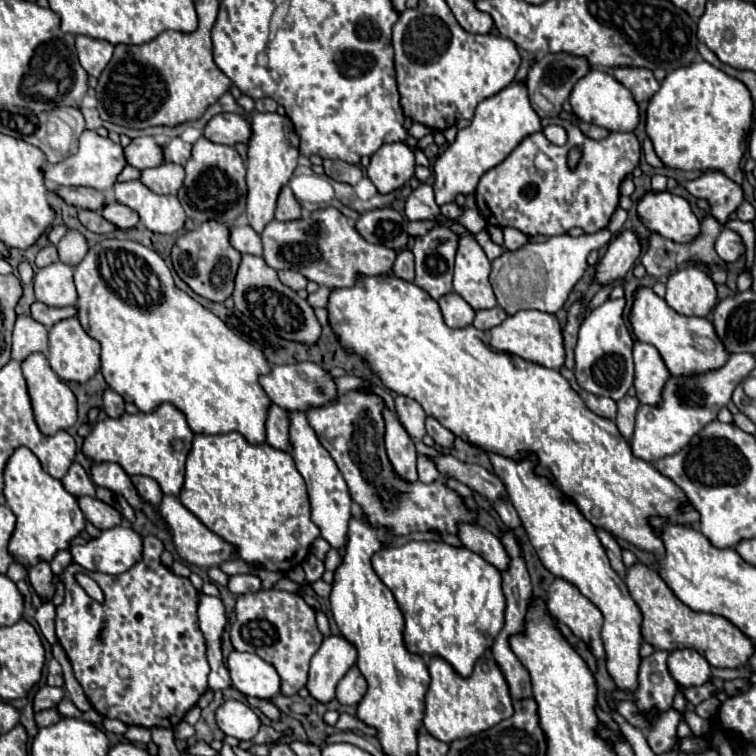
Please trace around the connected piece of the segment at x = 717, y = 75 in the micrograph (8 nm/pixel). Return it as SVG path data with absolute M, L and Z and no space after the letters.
M694 62L690 66L670 72L662 80L660 90L652 96L650 106L646 110L646 134L650 136L654 150L664 162L664 166L674 170L724 170L730 180L742 186L744 174L740 170L740 160L746 152L752 112L754 106L750 92L740 80L724 74L708 62Z

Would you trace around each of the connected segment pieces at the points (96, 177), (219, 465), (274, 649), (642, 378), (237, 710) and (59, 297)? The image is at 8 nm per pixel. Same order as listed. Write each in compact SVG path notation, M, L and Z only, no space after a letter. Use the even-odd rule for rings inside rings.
M84 130L80 136L78 152L74 156L68 156L60 164L44 164L44 176L52 184L90 186L90 188L98 188L102 192L108 192L108 190L112 190L118 174L124 170L126 164L128 162L124 156L124 148L120 144L114 144L110 138L102 138L92 130Z
M238 432L206 436L196 434L192 450L186 460L184 488L180 502L214 534L234 546L236 556L250 566L258 566L272 572L288 572L300 566L308 554L310 544L320 536L318 526L310 520L310 504L306 496L306 484L296 470L296 464L288 452L278 452L270 444L254 446Z
M260 590L260 592L242 594L236 600L236 620L230 626L230 642L238 652L252 652L252 654L258 654L262 660L270 662L280 674L284 696L294 696L300 688L304 688L308 680L310 658L318 652L322 640L324 636L316 626L316 612L298 594L290 594L284 590ZM252 620L268 620L276 628L278 638L274 640L274 644L266 646L258 638L248 638L248 640L242 638L240 628Z
M640 340L634 342L634 364L636 364L636 398L640 404L658 406L662 400L662 388L666 380L670 378L670 372L658 354L658 350L650 344L644 344Z
M240 700L224 702L216 712L216 722L226 736L234 736L238 740L252 740L260 730L258 714Z
M64 262L40 268L34 276L36 300L48 306L74 306L78 292L74 288L74 270Z

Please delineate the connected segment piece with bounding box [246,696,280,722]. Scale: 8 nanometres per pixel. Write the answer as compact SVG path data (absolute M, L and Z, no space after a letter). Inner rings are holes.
M246 696L246 702L248 702L252 708L260 710L260 712L262 712L266 718L270 718L272 722L278 722L278 720L280 720L280 710L278 710L272 702L258 700L258 698L252 698L252 696Z

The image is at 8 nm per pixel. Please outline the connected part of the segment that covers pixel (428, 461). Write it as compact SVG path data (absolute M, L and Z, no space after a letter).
M420 454L418 456L418 478L422 482L426 482L426 484L440 478L440 472L438 472L434 460L430 456L426 456L426 454Z

